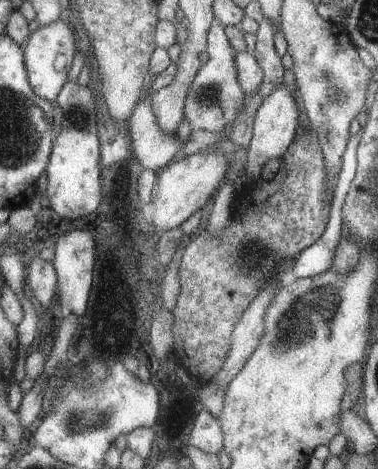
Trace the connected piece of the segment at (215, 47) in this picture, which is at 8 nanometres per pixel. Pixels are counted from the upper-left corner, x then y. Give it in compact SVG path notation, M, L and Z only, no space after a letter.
M214 18L207 34L207 61L195 72L187 88L183 115L190 130L208 130L208 132L222 132L226 124L232 124L234 118L244 108L244 93L237 79L234 64L235 50L226 38L223 24Z

